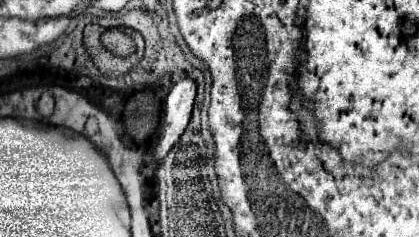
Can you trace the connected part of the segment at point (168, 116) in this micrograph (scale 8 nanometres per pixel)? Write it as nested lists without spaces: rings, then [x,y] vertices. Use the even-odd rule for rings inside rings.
[[[182,78],[176,82],[166,98],[166,108],[164,108],[164,122],[160,128],[158,136],[158,146],[154,150],[154,164],[162,164],[162,160],[168,156],[172,146],[180,140],[184,134],[190,116],[192,116],[192,106],[196,98],[196,82],[190,78]]]

